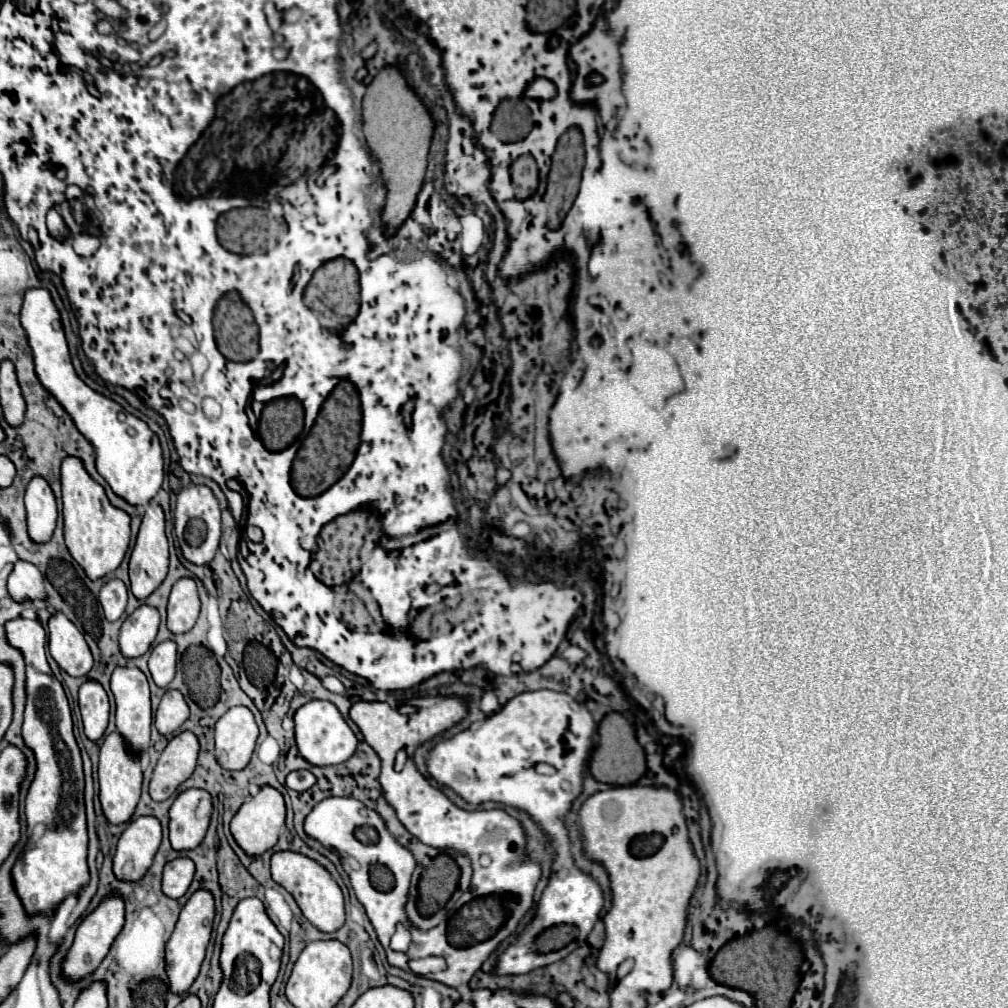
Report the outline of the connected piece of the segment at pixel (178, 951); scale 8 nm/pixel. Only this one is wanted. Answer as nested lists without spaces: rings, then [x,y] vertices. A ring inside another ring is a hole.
[[[199,889],[195,891],[189,901],[185,903],[185,907],[181,909],[179,921],[175,925],[175,931],[167,943],[167,975],[169,975],[169,985],[171,991],[175,993],[185,993],[193,981],[199,975],[201,963],[205,959],[207,953],[207,945],[211,939],[211,931],[213,931],[213,919],[215,919],[215,897],[211,891],[207,889]]]

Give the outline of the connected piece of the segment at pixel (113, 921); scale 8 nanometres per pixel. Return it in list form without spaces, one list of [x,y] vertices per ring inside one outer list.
[[[111,893],[77,927],[73,947],[69,949],[65,963],[63,963],[63,969],[65,969],[65,975],[69,977],[69,981],[77,981],[77,979],[89,975],[93,969],[97,969],[97,965],[109,953],[109,947],[115,941],[115,937],[121,933],[123,925],[125,925],[125,901],[119,893]]]

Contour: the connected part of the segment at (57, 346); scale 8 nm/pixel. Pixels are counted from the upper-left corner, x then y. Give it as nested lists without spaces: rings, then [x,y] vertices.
[[[43,287],[29,289],[25,293],[25,303],[21,309],[21,325],[27,331],[29,345],[35,357],[35,373],[43,387],[57,397],[65,411],[73,417],[77,429],[93,443],[97,453],[97,471],[105,477],[111,489],[125,497],[133,505],[149,503],[159,491],[165,471],[163,471],[163,449],[157,435],[129,435],[129,425],[119,421],[123,407],[117,401],[93,391],[77,373],[71,363],[69,343],[61,325],[61,315],[51,299],[51,293]]]

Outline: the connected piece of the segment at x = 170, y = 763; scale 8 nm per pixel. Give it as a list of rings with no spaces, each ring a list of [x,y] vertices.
[[[191,731],[175,735],[153,769],[149,785],[151,797],[155,801],[169,799],[177,791],[177,787],[193,775],[197,767],[197,757],[199,757],[197,735]]]

